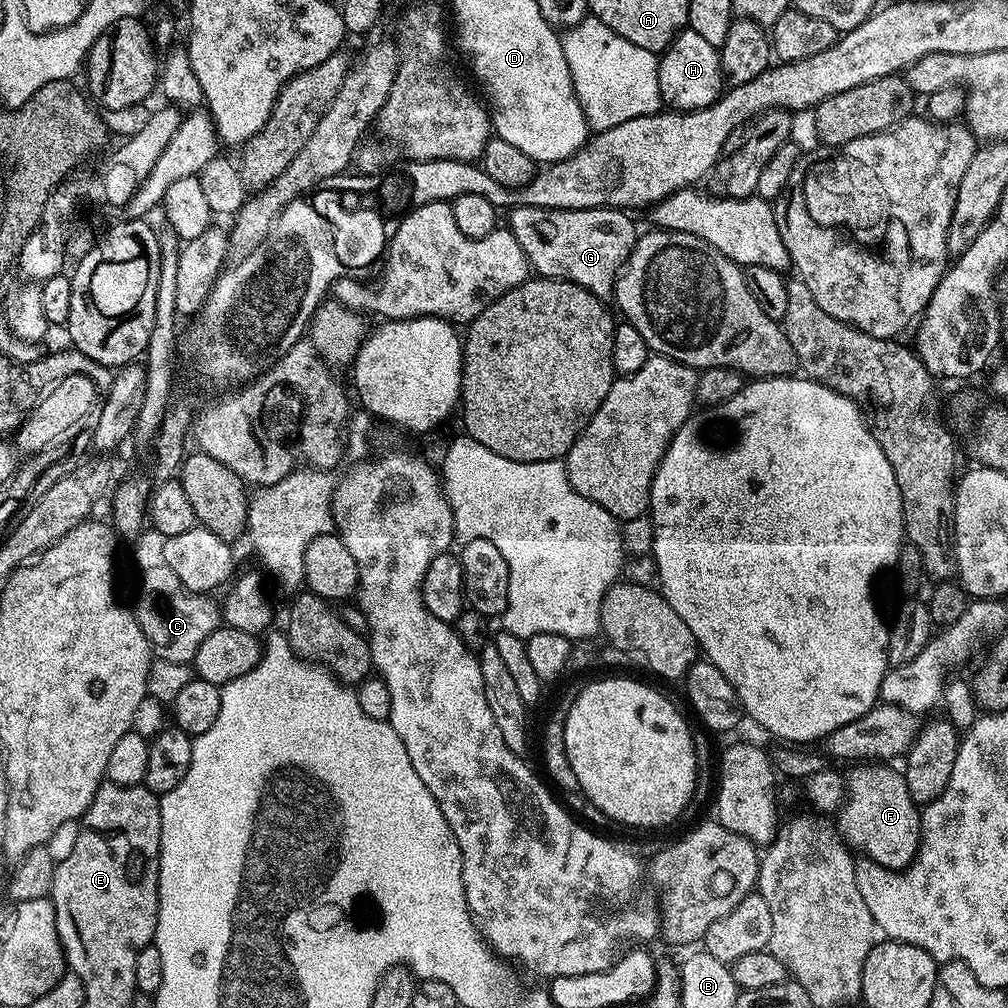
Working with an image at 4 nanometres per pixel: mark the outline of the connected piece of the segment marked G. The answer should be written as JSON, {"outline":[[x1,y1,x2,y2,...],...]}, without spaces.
{"outline":[[525,208,511,209,507,213,506,227,518,238,522,254,526,254,528,267,537,277,554,280,573,280,590,294,608,298,615,293,616,278,630,258,638,239,636,224,627,211,619,208]]}

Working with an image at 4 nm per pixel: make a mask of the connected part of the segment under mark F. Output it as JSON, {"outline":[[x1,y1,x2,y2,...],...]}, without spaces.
{"outline":[[872,762,853,768,846,783,844,807,838,813,838,831,844,843,883,868,907,868,920,849,921,809,912,801,903,771]]}

